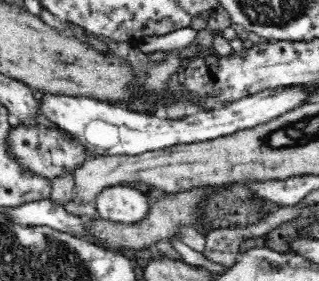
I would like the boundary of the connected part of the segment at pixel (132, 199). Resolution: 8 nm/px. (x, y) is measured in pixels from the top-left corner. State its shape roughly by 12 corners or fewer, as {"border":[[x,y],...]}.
{"border":[[123,185],[96,196],[103,219],[127,225],[142,221],[149,194]]}

